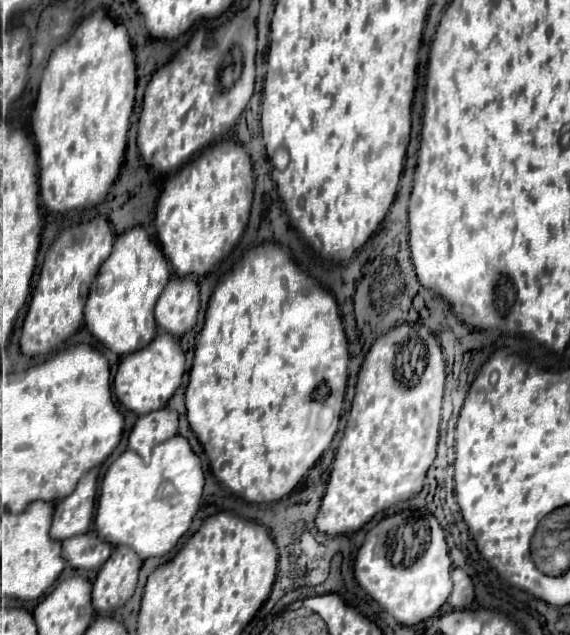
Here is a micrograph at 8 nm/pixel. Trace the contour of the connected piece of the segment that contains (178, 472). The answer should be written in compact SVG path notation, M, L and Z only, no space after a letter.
M181 434L157 444L149 460L125 450L111 462L101 484L95 528L113 546L131 546L141 560L167 554L189 530L203 494L201 460Z

